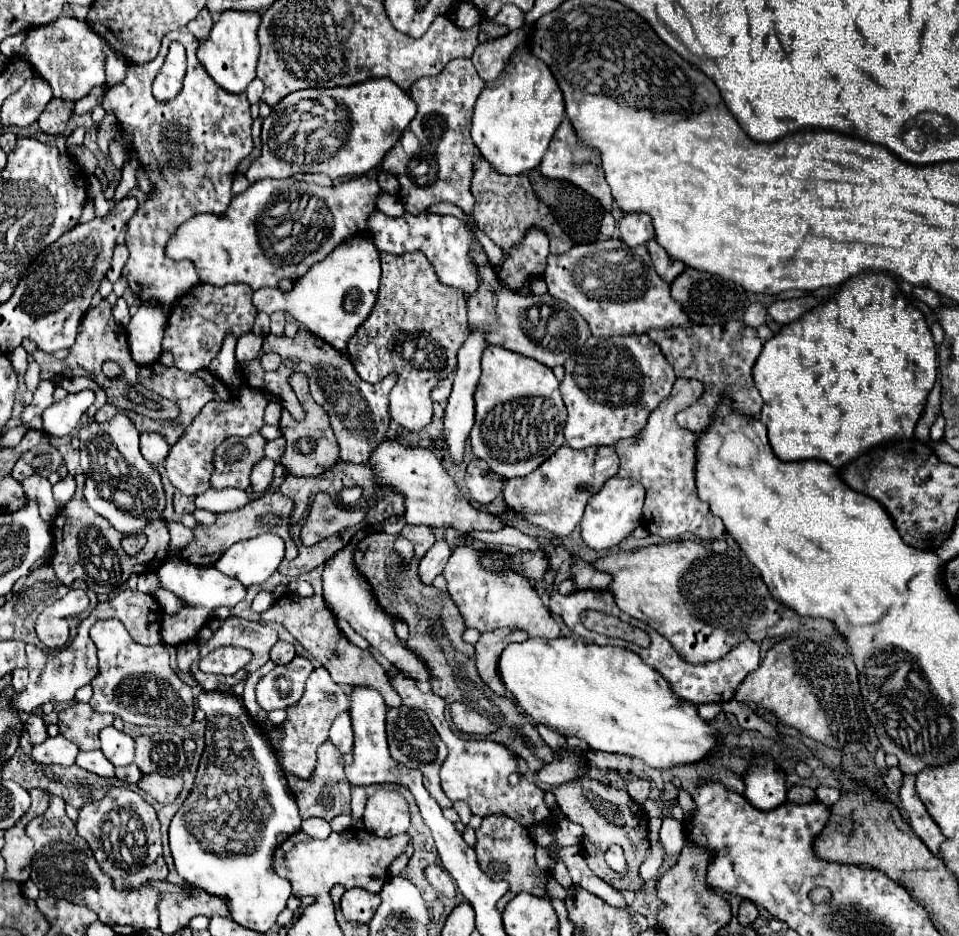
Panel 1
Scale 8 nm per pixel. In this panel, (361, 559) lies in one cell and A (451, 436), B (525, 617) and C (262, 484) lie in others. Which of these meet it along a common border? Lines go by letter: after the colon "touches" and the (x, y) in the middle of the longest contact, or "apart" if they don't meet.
A: apart
B: touches (457, 609)
C: apart

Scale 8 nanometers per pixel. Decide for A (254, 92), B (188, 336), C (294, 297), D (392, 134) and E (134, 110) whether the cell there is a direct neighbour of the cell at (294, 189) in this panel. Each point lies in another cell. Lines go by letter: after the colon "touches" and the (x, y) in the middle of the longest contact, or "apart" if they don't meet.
A: apart
B: touches (227, 284)
C: touches (329, 254)
D: touches (272, 178)
E: touches (176, 231)

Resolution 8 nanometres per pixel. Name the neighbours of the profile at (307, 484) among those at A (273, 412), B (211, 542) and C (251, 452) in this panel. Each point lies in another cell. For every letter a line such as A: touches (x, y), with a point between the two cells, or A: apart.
A: apart
B: touches (290, 515)
C: apart

